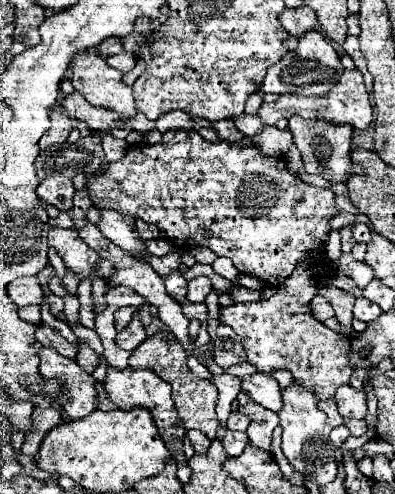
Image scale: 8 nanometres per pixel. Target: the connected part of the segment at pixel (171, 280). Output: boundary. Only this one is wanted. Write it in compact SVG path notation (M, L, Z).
M171 270L171 274L165 276L165 286L167 286L167 292L169 292L177 302L183 302L183 300L185 300L187 280L181 276L179 270Z

